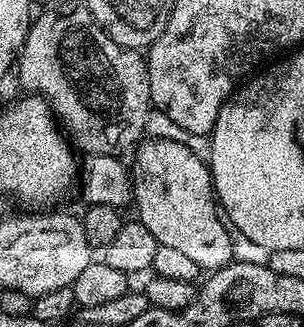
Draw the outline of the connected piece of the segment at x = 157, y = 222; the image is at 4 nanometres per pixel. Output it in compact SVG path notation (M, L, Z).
M168 138L141 141L135 154L136 167L133 165L130 170L135 217L154 232L154 240L183 252L204 272L220 270L233 261L229 227L216 218L218 199L209 163L205 159L203 162L190 147Z

